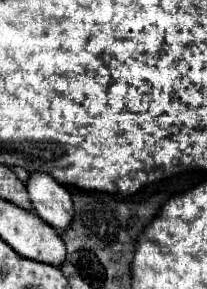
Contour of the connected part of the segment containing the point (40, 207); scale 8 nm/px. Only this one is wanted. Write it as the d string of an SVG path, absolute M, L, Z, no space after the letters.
M44 173L30 175L30 181L26 187L30 193L30 201L34 205L34 211L48 225L52 225L58 231L66 231L68 225L72 225L74 205L66 187L58 185L50 175L44 175Z

